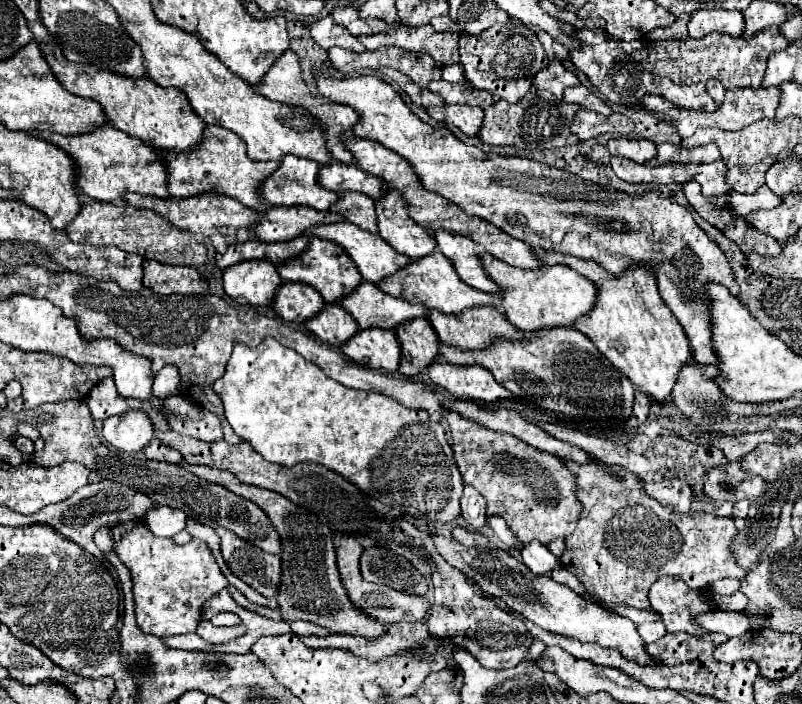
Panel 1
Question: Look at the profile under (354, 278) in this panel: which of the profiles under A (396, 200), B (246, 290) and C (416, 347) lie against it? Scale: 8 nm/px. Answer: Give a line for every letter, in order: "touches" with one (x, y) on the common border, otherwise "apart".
A: apart
B: touches (279, 274)
C: apart

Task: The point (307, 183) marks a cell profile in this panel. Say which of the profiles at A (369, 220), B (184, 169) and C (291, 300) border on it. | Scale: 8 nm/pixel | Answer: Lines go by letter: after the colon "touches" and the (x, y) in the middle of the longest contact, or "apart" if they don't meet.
A: touches (334, 201)
B: touches (265, 180)
C: apart

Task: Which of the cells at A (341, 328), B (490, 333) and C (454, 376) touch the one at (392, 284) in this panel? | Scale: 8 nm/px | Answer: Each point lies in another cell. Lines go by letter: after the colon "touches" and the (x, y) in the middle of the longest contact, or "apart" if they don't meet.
A: apart
B: touches (464, 309)
C: apart

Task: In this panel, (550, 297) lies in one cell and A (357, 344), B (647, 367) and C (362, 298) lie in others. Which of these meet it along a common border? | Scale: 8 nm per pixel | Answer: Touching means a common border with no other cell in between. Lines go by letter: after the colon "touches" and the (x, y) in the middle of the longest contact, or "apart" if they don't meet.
A: apart
B: touches (587, 279)
C: apart

